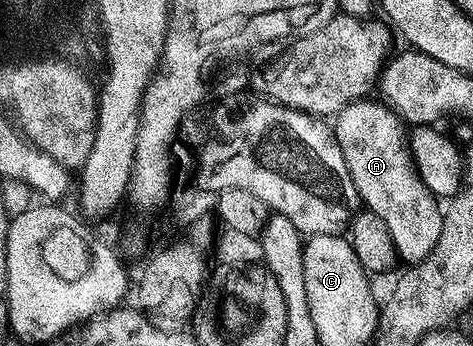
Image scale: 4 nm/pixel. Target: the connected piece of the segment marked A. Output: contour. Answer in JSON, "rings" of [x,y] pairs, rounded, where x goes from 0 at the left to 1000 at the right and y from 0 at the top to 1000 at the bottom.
{"rings":[[[761,289],[742,295],[708,344],[712,408],[732,448],[732,483],[738,509],[759,558],[759,581],[774,604],[786,607],[822,656],[822,682],[831,682],[835,731],[846,749],[888,763],[918,728],[937,653],[937,616],[930,575],[899,543],[886,503],[869,465],[869,425],[850,341],[833,329],[818,306],[799,292]]]}

